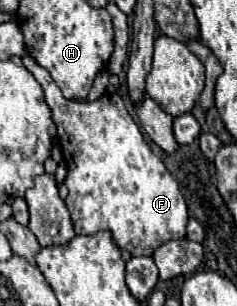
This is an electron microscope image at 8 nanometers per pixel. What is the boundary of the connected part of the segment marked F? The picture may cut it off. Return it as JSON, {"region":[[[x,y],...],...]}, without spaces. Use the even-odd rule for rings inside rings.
{"region":[[[29,54],[23,56],[25,68],[37,78],[37,82],[45,90],[45,100],[53,112],[53,122],[57,124],[57,136],[63,160],[67,164],[67,180],[65,186],[69,188],[69,196],[65,198],[67,210],[71,214],[75,234],[91,236],[95,232],[111,232],[113,242],[127,250],[131,256],[147,256],[153,254],[155,248],[169,240],[177,240],[185,236],[185,226],[189,220],[185,196],[179,190],[177,180],[153,154],[151,146],[143,138],[139,126],[127,112],[119,94],[103,94],[101,98],[87,102],[87,100],[67,100],[63,98],[59,86],[53,82],[49,72],[41,68]]]}

